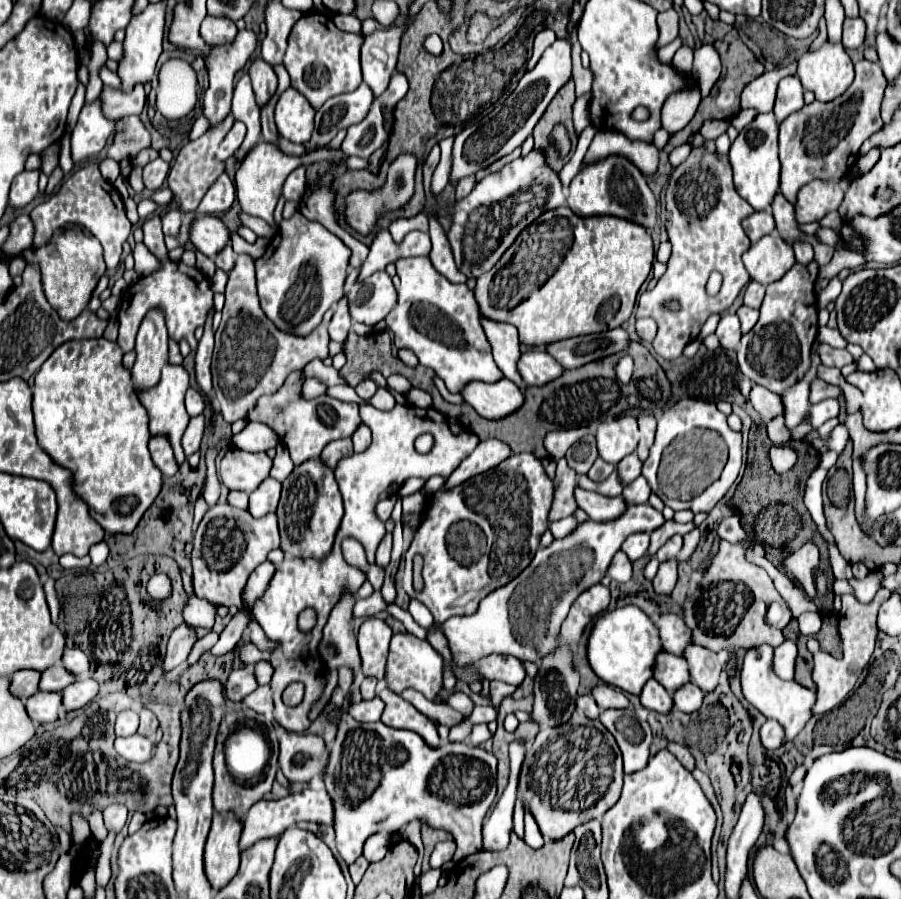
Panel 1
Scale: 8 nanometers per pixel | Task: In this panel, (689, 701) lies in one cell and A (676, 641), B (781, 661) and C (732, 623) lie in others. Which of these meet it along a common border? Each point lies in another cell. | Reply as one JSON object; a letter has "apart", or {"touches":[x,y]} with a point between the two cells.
{"A":"apart","B":"apart","C":"apart"}

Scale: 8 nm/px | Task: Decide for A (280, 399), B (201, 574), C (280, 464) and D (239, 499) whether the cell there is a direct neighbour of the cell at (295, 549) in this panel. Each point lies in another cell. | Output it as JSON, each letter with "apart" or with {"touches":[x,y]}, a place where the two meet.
{"A":{"touches":[307,460]},"B":{"touches":[278,529]},"C":{"touches":[288,474]},"D":"apart"}

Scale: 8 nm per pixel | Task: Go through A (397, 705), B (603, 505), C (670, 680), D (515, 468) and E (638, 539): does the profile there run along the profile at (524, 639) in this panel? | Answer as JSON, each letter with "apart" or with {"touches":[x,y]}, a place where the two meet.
{"A":"apart","B":{"touches":[609,520]},"C":"apart","D":{"touches":[489,593]},"E":{"touches":[632,534]}}

